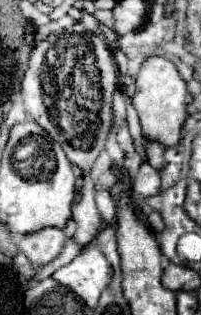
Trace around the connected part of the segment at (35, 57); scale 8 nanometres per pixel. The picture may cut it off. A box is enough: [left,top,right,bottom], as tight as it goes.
[21,23,117,281]

